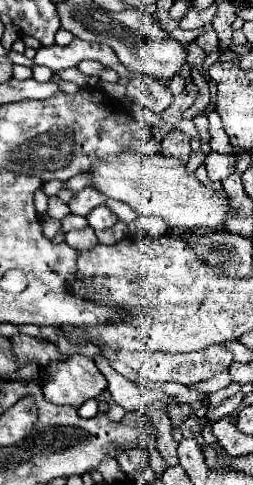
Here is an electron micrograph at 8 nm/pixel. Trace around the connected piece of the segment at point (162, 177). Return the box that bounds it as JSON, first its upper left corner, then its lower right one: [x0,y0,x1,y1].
[92,153,236,227]

